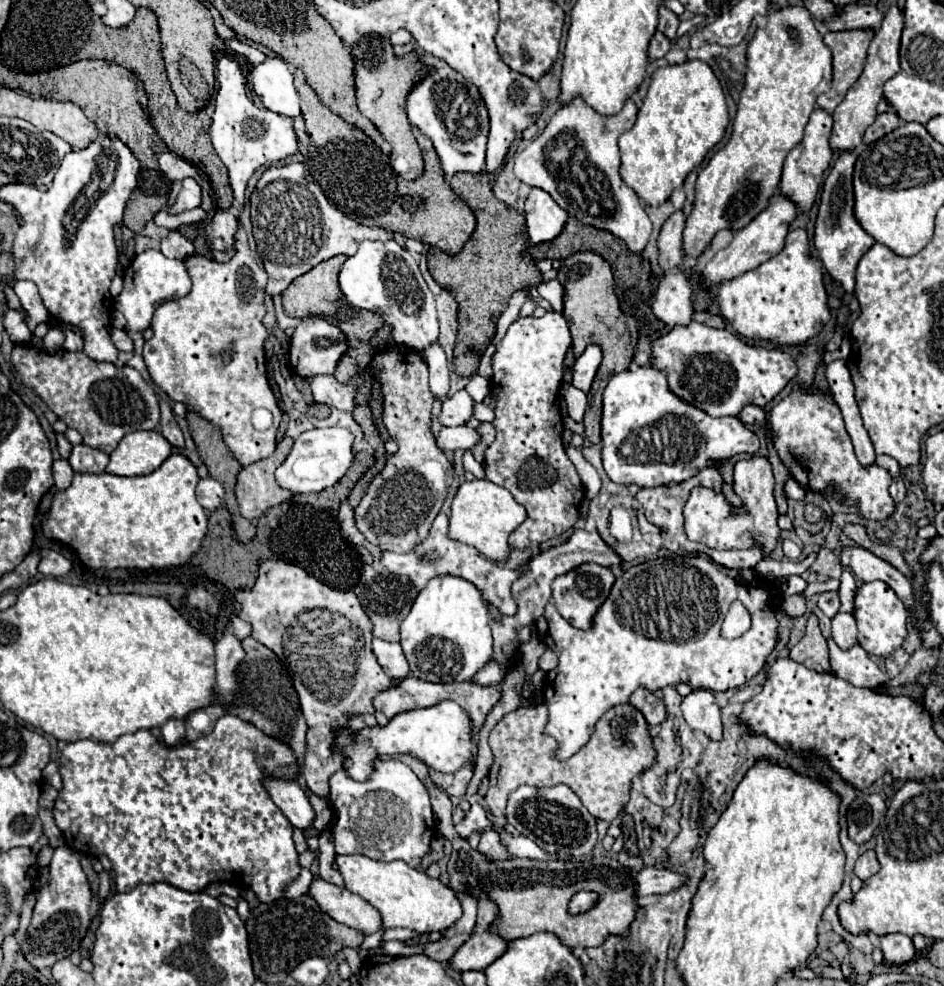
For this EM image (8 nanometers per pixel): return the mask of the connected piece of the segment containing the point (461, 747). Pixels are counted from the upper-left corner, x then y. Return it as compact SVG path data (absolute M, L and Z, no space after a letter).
M441 701L437 703L437 707L427 707L427 709L395 715L385 727L377 725L361 733L355 733L351 729L339 729L335 747L345 753L347 771L357 781L365 781L369 777L371 765L377 759L377 753L379 755L411 753L419 757L425 765L441 773L453 773L473 759L473 739L471 739L469 717L453 701Z

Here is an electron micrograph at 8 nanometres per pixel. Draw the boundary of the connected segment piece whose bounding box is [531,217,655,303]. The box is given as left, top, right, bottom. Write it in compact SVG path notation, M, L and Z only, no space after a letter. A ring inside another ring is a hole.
M571 217L567 221L567 225L563 227L561 235L557 235L557 239L553 239L553 243L541 243L541 245L531 247L531 255L533 255L535 261L547 259L547 257L563 261L563 259L567 259L569 255L573 255L577 251L595 251L597 255L601 255L603 259L607 259L611 263L613 273L615 273L615 291L617 291L621 303L653 303L655 291L653 291L653 285L651 285L649 263L645 263L645 259L641 259L639 253L629 251L625 241L615 237L609 231L595 229L591 225L583 225L579 219Z

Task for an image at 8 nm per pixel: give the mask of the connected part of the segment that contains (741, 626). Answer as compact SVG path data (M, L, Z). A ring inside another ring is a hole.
M733 603L723 621L721 635L725 639L735 639L735 637L741 637L749 627L751 627L751 617L749 617L747 609L741 603Z

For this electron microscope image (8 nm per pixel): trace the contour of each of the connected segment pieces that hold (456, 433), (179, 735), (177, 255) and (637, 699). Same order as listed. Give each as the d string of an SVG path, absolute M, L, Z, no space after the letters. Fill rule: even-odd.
M461 425L461 427L443 427L439 433L439 447L441 449L473 449L477 443L481 441L481 435L477 433L477 429Z
M169 719L161 727L161 733L163 733L163 741L167 745L175 745L175 743L183 741L183 737L185 737L185 723L181 719Z
M169 231L165 239L161 239L161 253L169 259L185 259L195 253L193 243L187 241L179 231Z
M639 687L639 689L631 695L629 703L633 703L633 705L645 715L645 719L647 719L647 723L649 723L651 729L653 729L653 727L659 727L659 725L667 719L665 701L663 701L657 693L651 693L651 691L645 689L645 687Z

